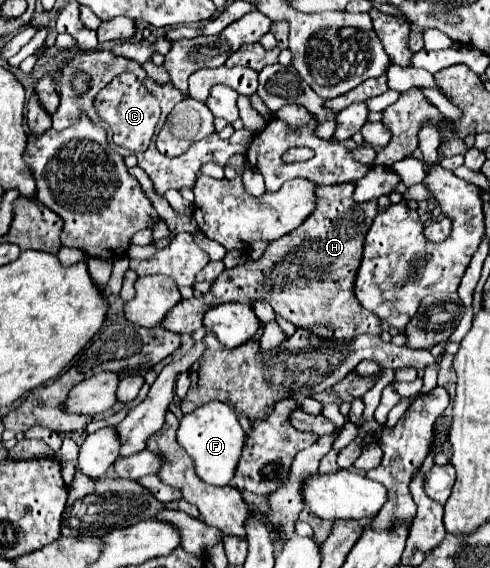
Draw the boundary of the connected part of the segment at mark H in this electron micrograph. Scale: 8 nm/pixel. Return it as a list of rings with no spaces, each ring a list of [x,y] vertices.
[[[354,184],[318,186],[316,214],[310,214],[304,220],[304,226],[298,226],[292,230],[292,234],[284,234],[284,238],[270,242],[258,260],[224,270],[204,296],[182,300],[172,314],[164,318],[162,326],[176,334],[192,334],[194,330],[202,328],[204,314],[212,306],[226,302],[254,306],[256,302],[266,302],[278,316],[296,324],[298,328],[314,332],[320,338],[352,340],[360,334],[380,336],[380,318],[364,310],[354,292],[356,274],[362,264],[364,236],[378,214],[378,204],[356,204],[352,200],[352,190]]]

